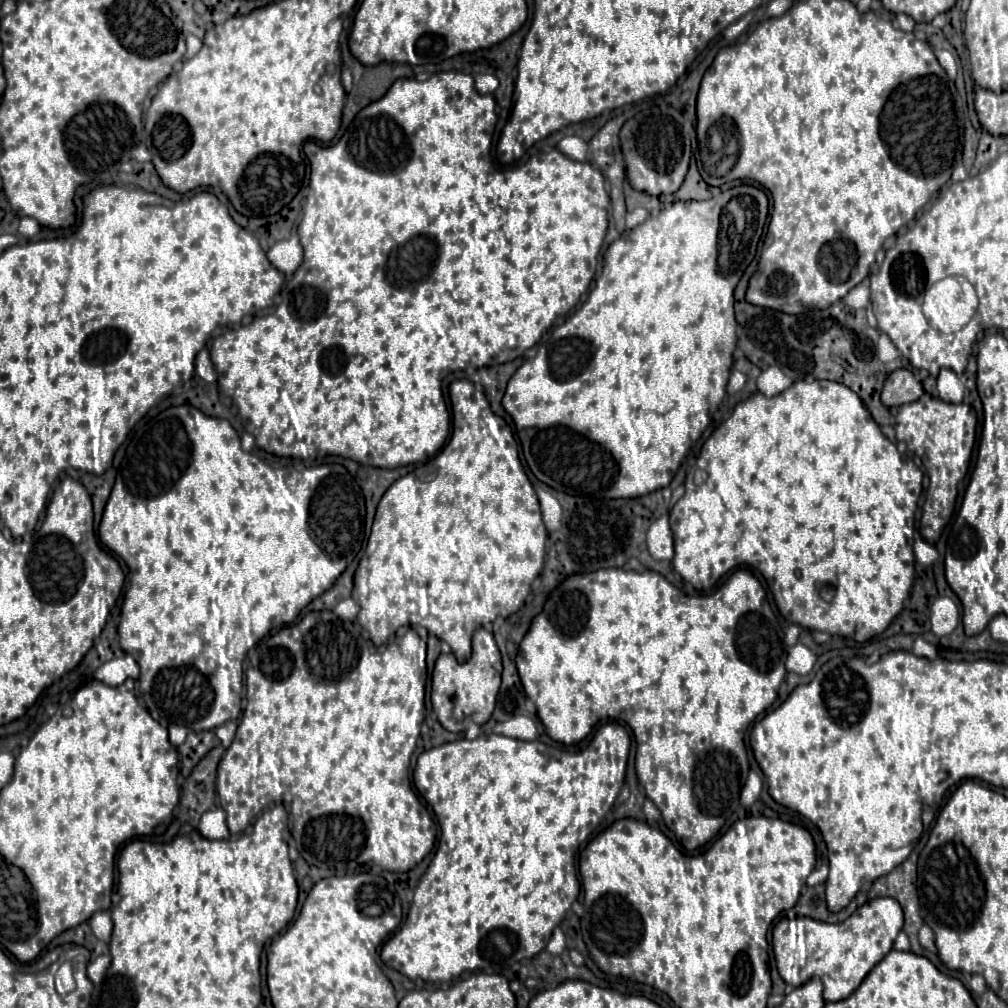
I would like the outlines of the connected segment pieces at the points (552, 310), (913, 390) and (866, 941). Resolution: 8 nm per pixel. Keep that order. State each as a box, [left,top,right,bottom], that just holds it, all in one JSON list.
[[210,72,610,468],[882,370,924,408],[772,898,904,1002]]

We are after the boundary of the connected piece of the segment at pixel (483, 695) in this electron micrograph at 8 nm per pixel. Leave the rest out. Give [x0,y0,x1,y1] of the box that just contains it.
[432,628,502,732]

